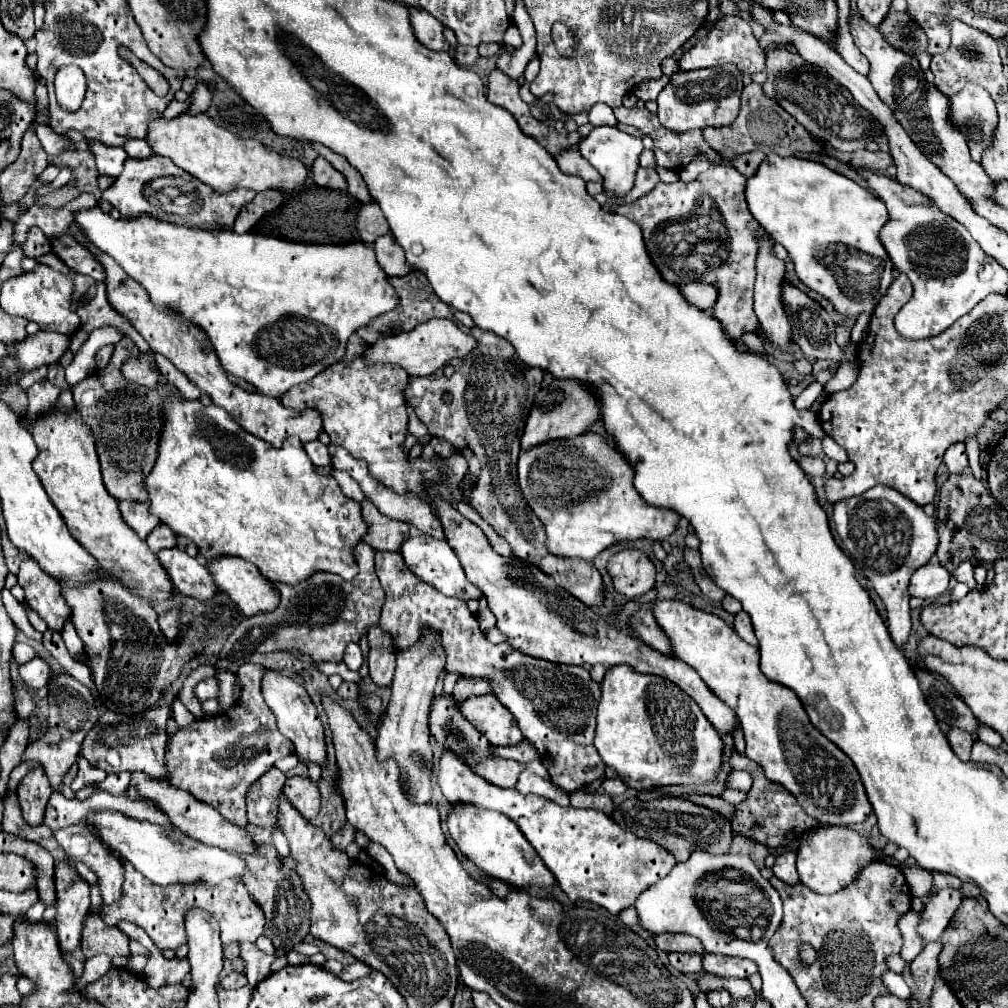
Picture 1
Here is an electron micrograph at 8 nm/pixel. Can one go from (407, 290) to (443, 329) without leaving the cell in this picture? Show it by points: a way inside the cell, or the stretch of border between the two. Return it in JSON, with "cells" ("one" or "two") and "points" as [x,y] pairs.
{"cells":"two","points":[[400,330],[412,331],[415,327],[418,327],[418,324],[423,323],[423,321],[433,320],[434,318],[453,319]]}

